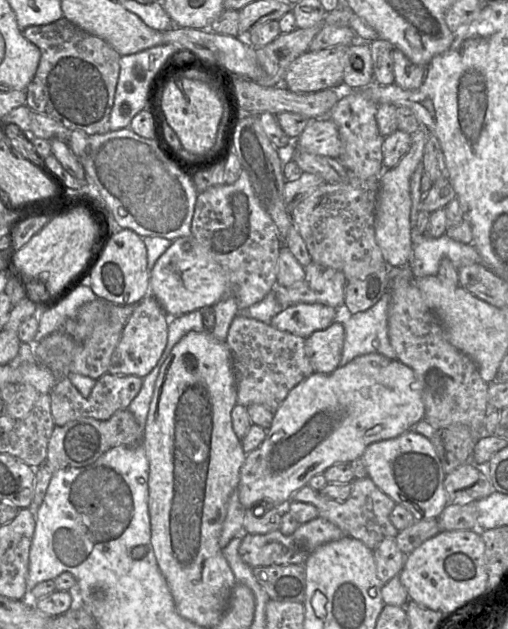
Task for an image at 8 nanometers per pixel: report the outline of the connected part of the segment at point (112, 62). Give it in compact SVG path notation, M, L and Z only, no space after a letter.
M64 17L48 25L30 26L23 31L23 36L41 52L35 76L25 90L26 106L57 120L70 131L81 130L89 136L109 132L110 114L120 71L120 54L102 38L80 29Z

